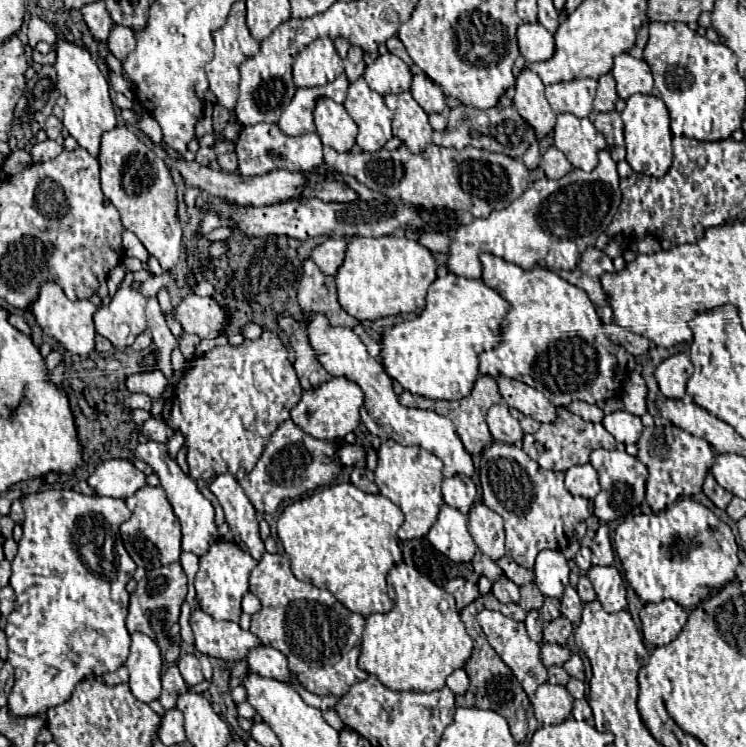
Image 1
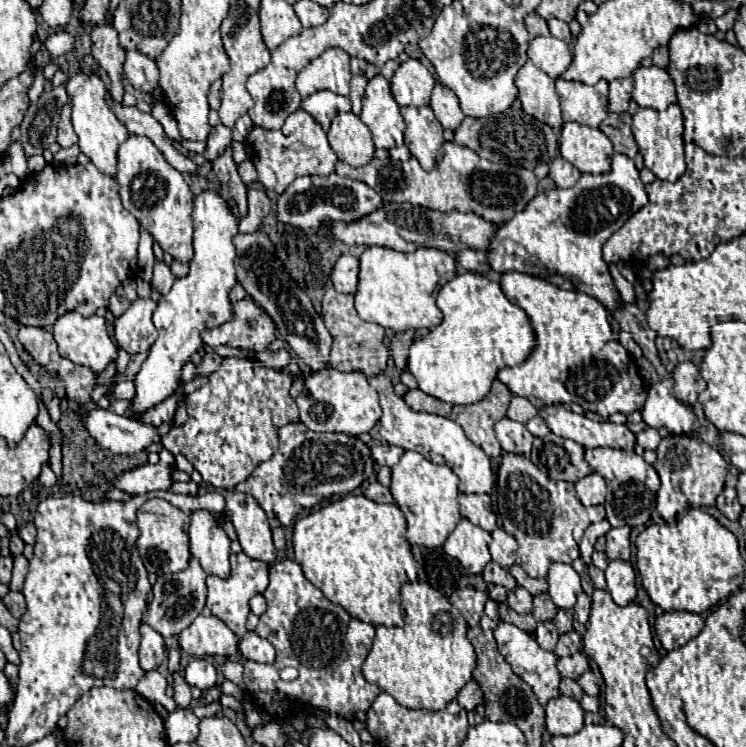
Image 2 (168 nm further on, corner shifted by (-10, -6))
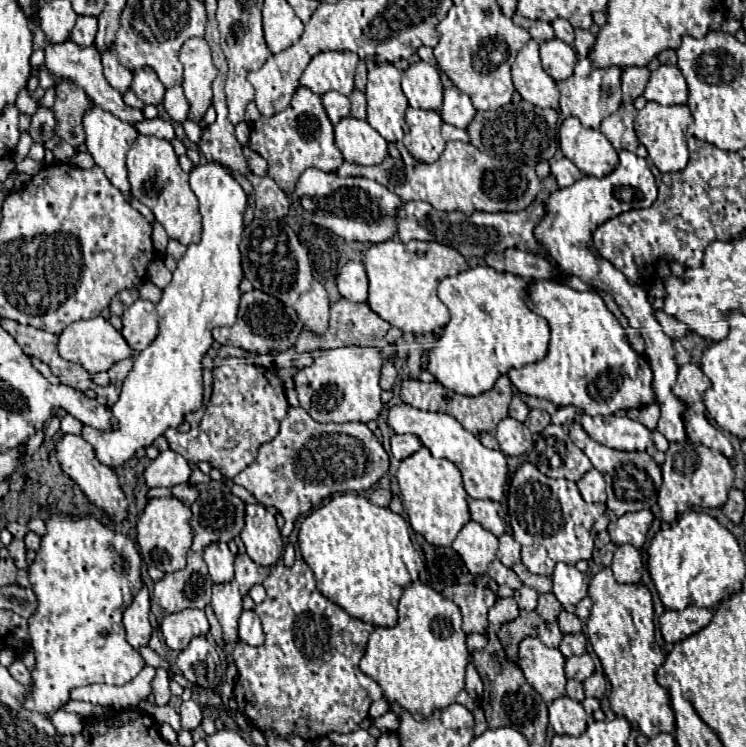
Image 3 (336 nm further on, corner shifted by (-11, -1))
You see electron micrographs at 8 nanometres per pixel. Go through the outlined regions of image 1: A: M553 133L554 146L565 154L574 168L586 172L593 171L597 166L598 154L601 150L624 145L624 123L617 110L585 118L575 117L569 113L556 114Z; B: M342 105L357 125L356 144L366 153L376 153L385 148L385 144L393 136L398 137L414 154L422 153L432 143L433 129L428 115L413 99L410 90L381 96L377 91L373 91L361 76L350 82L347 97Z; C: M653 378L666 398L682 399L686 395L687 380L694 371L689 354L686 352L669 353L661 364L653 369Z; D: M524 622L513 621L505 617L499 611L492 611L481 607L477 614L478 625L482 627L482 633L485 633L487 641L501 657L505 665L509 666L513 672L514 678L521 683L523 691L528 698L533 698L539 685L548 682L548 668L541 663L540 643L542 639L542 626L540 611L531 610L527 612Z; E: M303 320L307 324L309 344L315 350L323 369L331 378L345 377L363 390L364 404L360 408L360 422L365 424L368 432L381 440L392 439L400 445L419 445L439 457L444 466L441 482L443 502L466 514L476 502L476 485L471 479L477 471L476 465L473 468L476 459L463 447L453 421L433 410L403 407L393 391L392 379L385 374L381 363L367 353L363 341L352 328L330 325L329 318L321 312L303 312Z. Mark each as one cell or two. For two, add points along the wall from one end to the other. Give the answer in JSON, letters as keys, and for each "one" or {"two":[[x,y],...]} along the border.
{"A":{"two":[[591,117],[592,124],[602,134],[608,147]]},"B":{"two":[[384,96],[384,103],[392,113],[391,132],[394,135]]},"C":"one","D":{"two":[[524,622],[526,633],[539,644]]},"E":{"two":[[444,477],[460,473],[471,477]]}}

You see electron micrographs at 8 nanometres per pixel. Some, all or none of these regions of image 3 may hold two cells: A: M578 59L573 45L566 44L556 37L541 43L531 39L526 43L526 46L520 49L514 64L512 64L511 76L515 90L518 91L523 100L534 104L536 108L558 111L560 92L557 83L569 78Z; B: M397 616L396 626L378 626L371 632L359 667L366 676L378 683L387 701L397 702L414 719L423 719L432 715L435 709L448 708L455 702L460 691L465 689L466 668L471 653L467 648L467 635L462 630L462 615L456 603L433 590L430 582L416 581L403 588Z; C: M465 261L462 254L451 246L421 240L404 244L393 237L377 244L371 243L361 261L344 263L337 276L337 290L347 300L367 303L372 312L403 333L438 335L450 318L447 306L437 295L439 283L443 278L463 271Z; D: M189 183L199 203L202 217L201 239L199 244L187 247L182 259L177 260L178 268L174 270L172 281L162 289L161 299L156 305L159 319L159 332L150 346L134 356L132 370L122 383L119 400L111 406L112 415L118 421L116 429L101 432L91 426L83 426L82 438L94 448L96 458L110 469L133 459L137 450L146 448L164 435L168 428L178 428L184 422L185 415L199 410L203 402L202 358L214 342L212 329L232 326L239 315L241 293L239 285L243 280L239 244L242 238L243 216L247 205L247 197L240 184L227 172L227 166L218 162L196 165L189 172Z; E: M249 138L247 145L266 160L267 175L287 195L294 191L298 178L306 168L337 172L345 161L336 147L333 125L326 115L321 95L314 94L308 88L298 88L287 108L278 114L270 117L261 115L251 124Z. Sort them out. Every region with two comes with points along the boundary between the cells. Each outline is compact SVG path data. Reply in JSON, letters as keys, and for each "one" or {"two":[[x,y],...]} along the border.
{"A":{"two":[[539,43],[538,56],[541,67],[556,83]]},"B":"one","C":{"two":[[362,260],[368,283],[366,302]]},"D":"one","E":"one"}

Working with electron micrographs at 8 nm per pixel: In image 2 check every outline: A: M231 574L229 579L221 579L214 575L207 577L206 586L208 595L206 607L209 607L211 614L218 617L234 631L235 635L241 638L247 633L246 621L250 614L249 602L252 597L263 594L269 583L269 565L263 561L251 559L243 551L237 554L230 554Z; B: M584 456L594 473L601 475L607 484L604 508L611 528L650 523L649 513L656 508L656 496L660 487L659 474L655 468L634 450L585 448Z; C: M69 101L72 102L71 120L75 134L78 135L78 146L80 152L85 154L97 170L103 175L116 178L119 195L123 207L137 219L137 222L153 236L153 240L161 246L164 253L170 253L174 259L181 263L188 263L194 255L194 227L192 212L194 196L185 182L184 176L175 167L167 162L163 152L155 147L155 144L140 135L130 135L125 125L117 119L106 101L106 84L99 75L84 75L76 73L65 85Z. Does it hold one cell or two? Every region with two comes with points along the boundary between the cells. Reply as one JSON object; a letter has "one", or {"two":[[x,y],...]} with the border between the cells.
{"A":"one","B":"one","C":{"two":[[130,135],[118,147],[116,177]]}}

